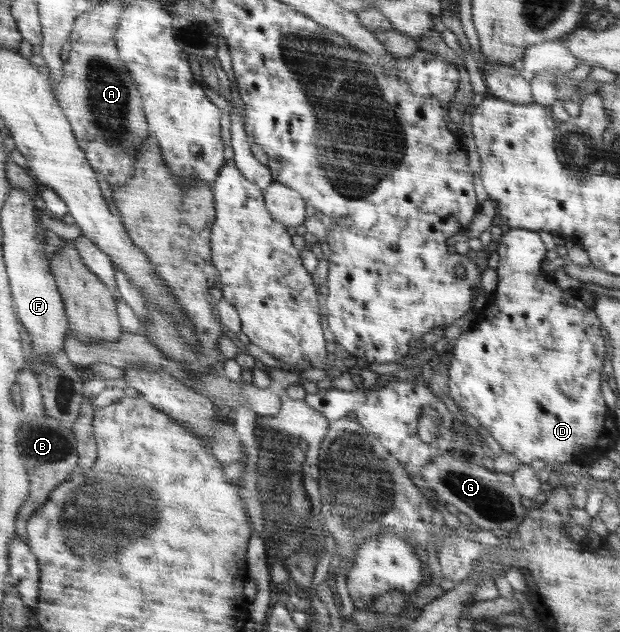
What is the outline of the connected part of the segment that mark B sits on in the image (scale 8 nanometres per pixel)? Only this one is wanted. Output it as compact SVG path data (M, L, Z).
M47 415L40 426L29 425L23 420L17 430L17 443L19 457L28 470L30 478L30 493L28 500L19 511L16 517L16 535L25 543L27 541L26 523L39 507L43 507L52 491L67 478L73 477L77 472L78 455L76 450L76 439L73 436L72 428L59 423L57 419Z

